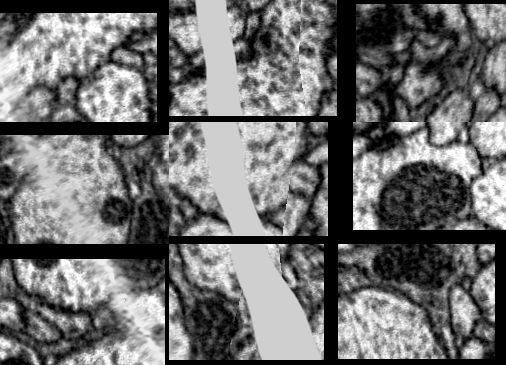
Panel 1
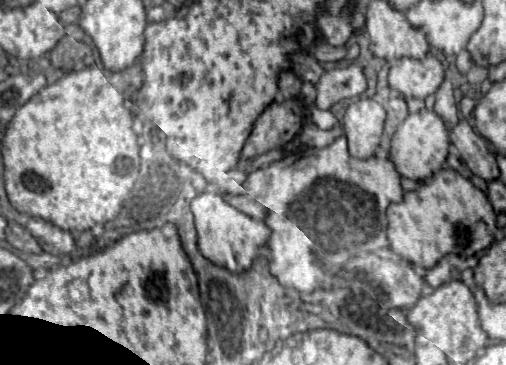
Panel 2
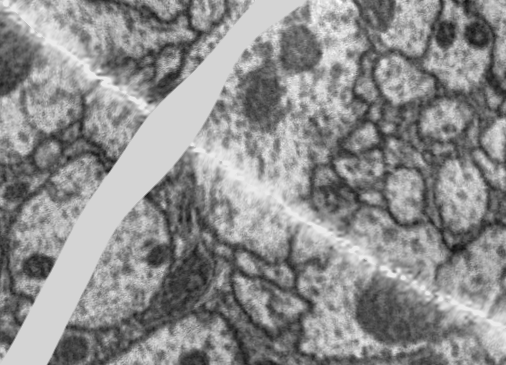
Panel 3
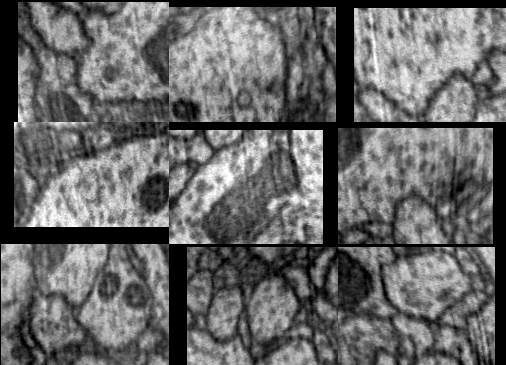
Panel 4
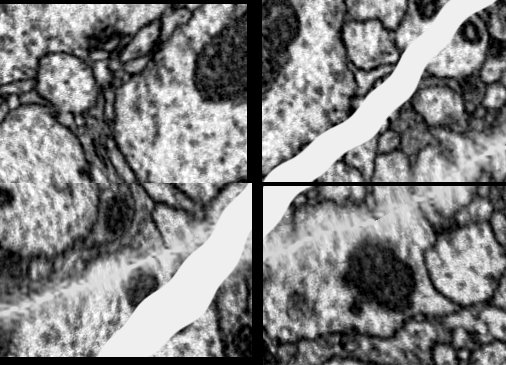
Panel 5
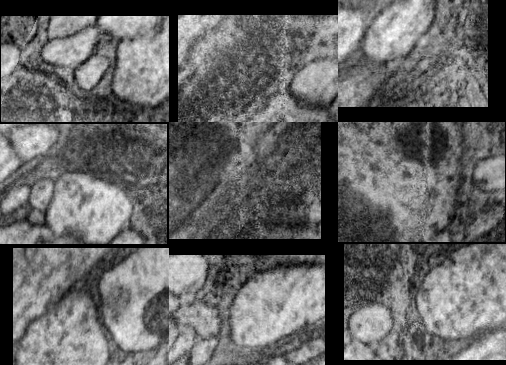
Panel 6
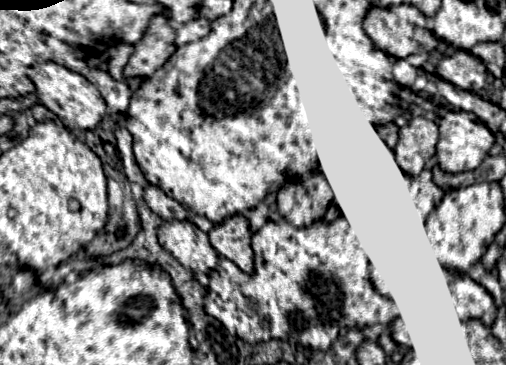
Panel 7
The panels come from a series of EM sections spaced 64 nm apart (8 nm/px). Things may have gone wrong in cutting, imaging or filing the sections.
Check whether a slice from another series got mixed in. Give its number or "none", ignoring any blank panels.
6

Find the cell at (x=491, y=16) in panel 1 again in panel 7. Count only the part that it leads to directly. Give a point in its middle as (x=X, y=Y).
(x=401, y=30)

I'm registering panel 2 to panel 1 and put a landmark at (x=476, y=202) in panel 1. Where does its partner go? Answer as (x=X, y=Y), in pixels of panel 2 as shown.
(x=389, y=230)

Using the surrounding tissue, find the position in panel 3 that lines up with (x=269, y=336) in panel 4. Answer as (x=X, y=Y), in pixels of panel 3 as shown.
(x=466, y=224)

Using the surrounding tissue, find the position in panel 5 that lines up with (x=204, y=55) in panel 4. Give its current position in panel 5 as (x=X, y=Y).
(x=9, y=148)

